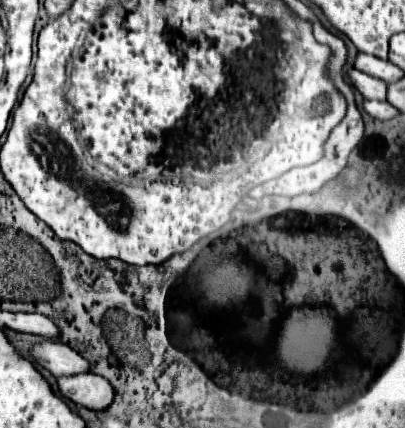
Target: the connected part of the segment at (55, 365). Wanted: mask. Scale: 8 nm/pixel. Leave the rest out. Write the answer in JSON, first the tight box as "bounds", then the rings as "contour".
{"bounds":[32,339,90,377],"contour":[[[46,339],[44,343],[34,345],[32,353],[34,353],[34,359],[56,377],[78,375],[78,373],[90,371],[90,363],[80,353],[76,353],[72,347],[60,341]]]}

